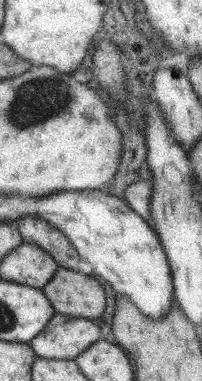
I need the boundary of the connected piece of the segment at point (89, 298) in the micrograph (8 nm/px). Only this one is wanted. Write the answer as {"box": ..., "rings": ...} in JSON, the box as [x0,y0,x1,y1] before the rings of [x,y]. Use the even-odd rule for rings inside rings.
{"box":[41,266,104,319],"rings":[[[58,266],[41,290],[56,313],[98,319],[104,311],[104,290],[90,275]]]}

